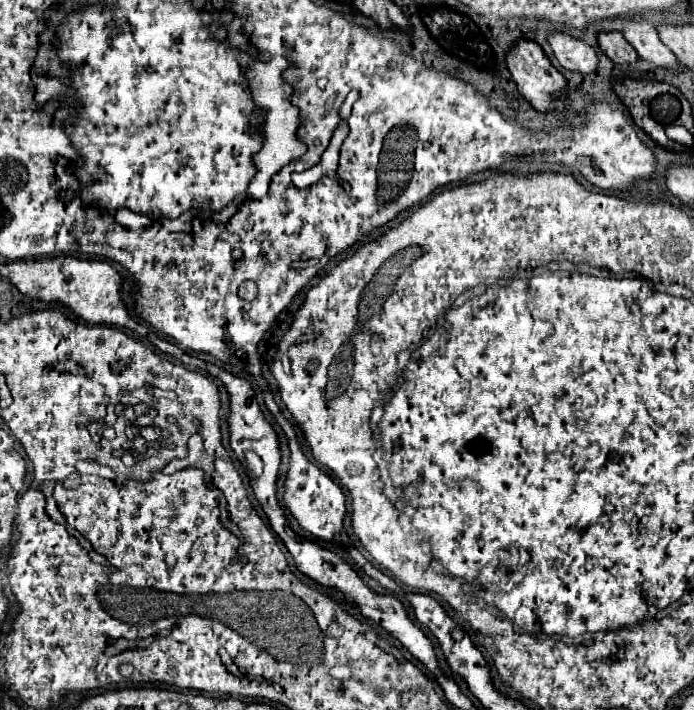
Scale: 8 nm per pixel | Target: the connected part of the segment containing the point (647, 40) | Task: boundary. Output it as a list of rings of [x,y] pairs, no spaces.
[[[628,21],[624,27],[626,41],[636,49],[640,59],[652,63],[654,67],[678,69],[678,59],[674,53],[660,41],[658,31],[646,21]]]

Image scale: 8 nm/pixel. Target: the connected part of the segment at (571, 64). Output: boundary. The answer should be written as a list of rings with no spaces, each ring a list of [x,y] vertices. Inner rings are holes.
[[[554,33],[550,35],[550,45],[558,63],[564,69],[582,73],[582,75],[594,73],[598,69],[596,51],[590,45],[582,43],[580,39],[572,39],[570,35],[564,35],[564,33]]]

